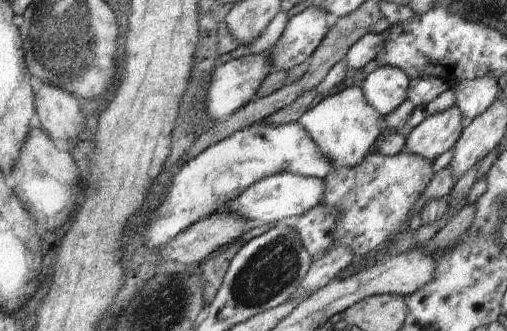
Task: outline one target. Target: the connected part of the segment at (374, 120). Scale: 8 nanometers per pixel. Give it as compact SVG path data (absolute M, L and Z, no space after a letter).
M359 85L346 87L338 93L324 96L313 108L308 109L297 125L311 137L319 153L333 165L333 168L351 167L359 163L374 145L381 131L381 117L365 101Z

